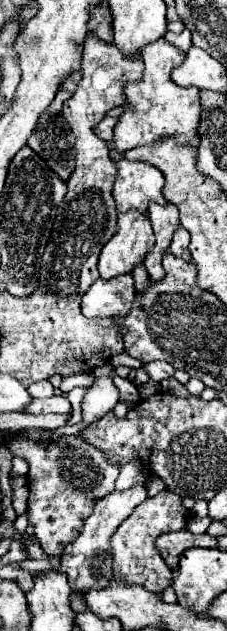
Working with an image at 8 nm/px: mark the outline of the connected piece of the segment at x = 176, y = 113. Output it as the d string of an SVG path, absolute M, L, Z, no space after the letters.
M164 37L148 43L140 49L140 57L144 61L144 73L140 81L132 81L124 87L126 103L124 113L118 119L114 129L114 147L118 151L128 151L136 145L148 145L166 135L176 135L180 143L198 145L198 119L200 119L200 103L196 87L180 87L170 79L170 71L184 61L186 53L176 45L168 43Z

